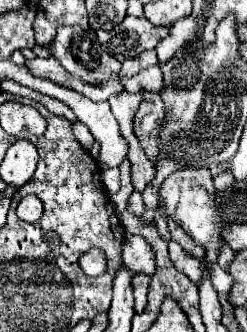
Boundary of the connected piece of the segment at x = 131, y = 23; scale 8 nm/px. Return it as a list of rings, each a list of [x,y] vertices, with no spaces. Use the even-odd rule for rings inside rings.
[[[126,16],[114,30],[100,30],[100,42],[108,48],[108,52],[124,62],[128,58],[138,56],[144,50],[154,50],[156,44],[168,34],[166,26],[152,26],[146,18]]]

